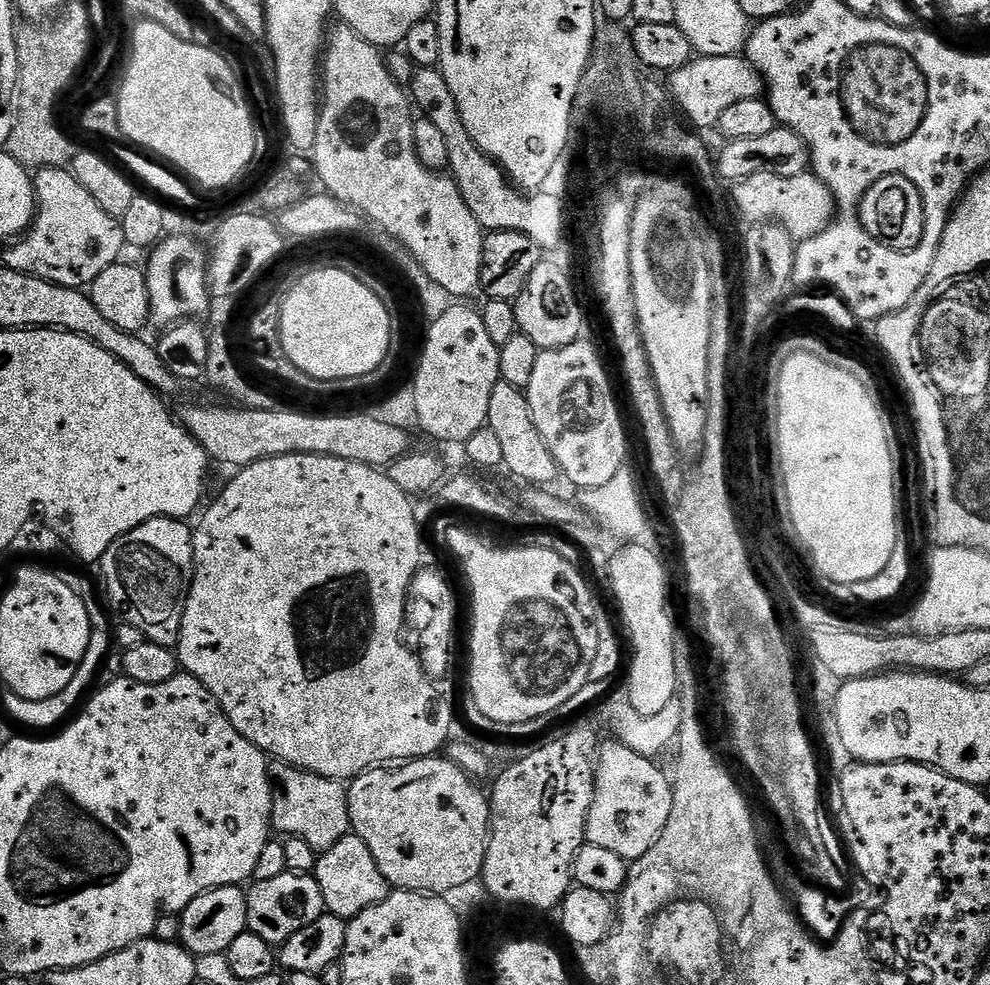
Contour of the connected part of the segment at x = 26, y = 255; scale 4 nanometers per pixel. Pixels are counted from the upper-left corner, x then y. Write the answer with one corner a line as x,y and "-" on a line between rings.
42,168
35,173
36,186
36,218
30,231
23,238
17,239
16,244
2,260
3,267
21,272
27,276
40,276
52,284
67,288
87,289
111,264
117,263
120,256
126,252
124,243
124,226
117,217
106,214
98,202
94,202
94,194
78,182
68,168

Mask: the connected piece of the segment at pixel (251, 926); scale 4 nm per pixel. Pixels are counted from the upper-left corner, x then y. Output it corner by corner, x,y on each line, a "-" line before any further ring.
285,871
278,874
278,878
256,880
247,889
248,897
248,927
247,931
258,934
258,938
266,938
266,942
273,946
286,943
298,930
310,926
322,915
326,909
322,890
318,886
315,875

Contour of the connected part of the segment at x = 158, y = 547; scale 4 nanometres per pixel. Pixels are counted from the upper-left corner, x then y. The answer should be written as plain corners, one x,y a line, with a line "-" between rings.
159,516
147,520
142,526
130,530
120,536
106,550
106,554
98,562
98,568
104,571
104,580
108,583
107,599
120,607
120,612
143,634
155,644
175,645
180,638
182,614
190,594
192,574
196,570
194,546
192,545
193,529
187,528
184,520
172,520
168,516

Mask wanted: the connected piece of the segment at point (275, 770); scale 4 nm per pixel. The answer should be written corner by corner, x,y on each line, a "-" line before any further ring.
276,762
271,765
272,777
272,828
285,832
285,837
297,836
302,842
310,842
317,854
334,846
343,836
349,835
348,790
341,781
331,780
295,768
293,764

